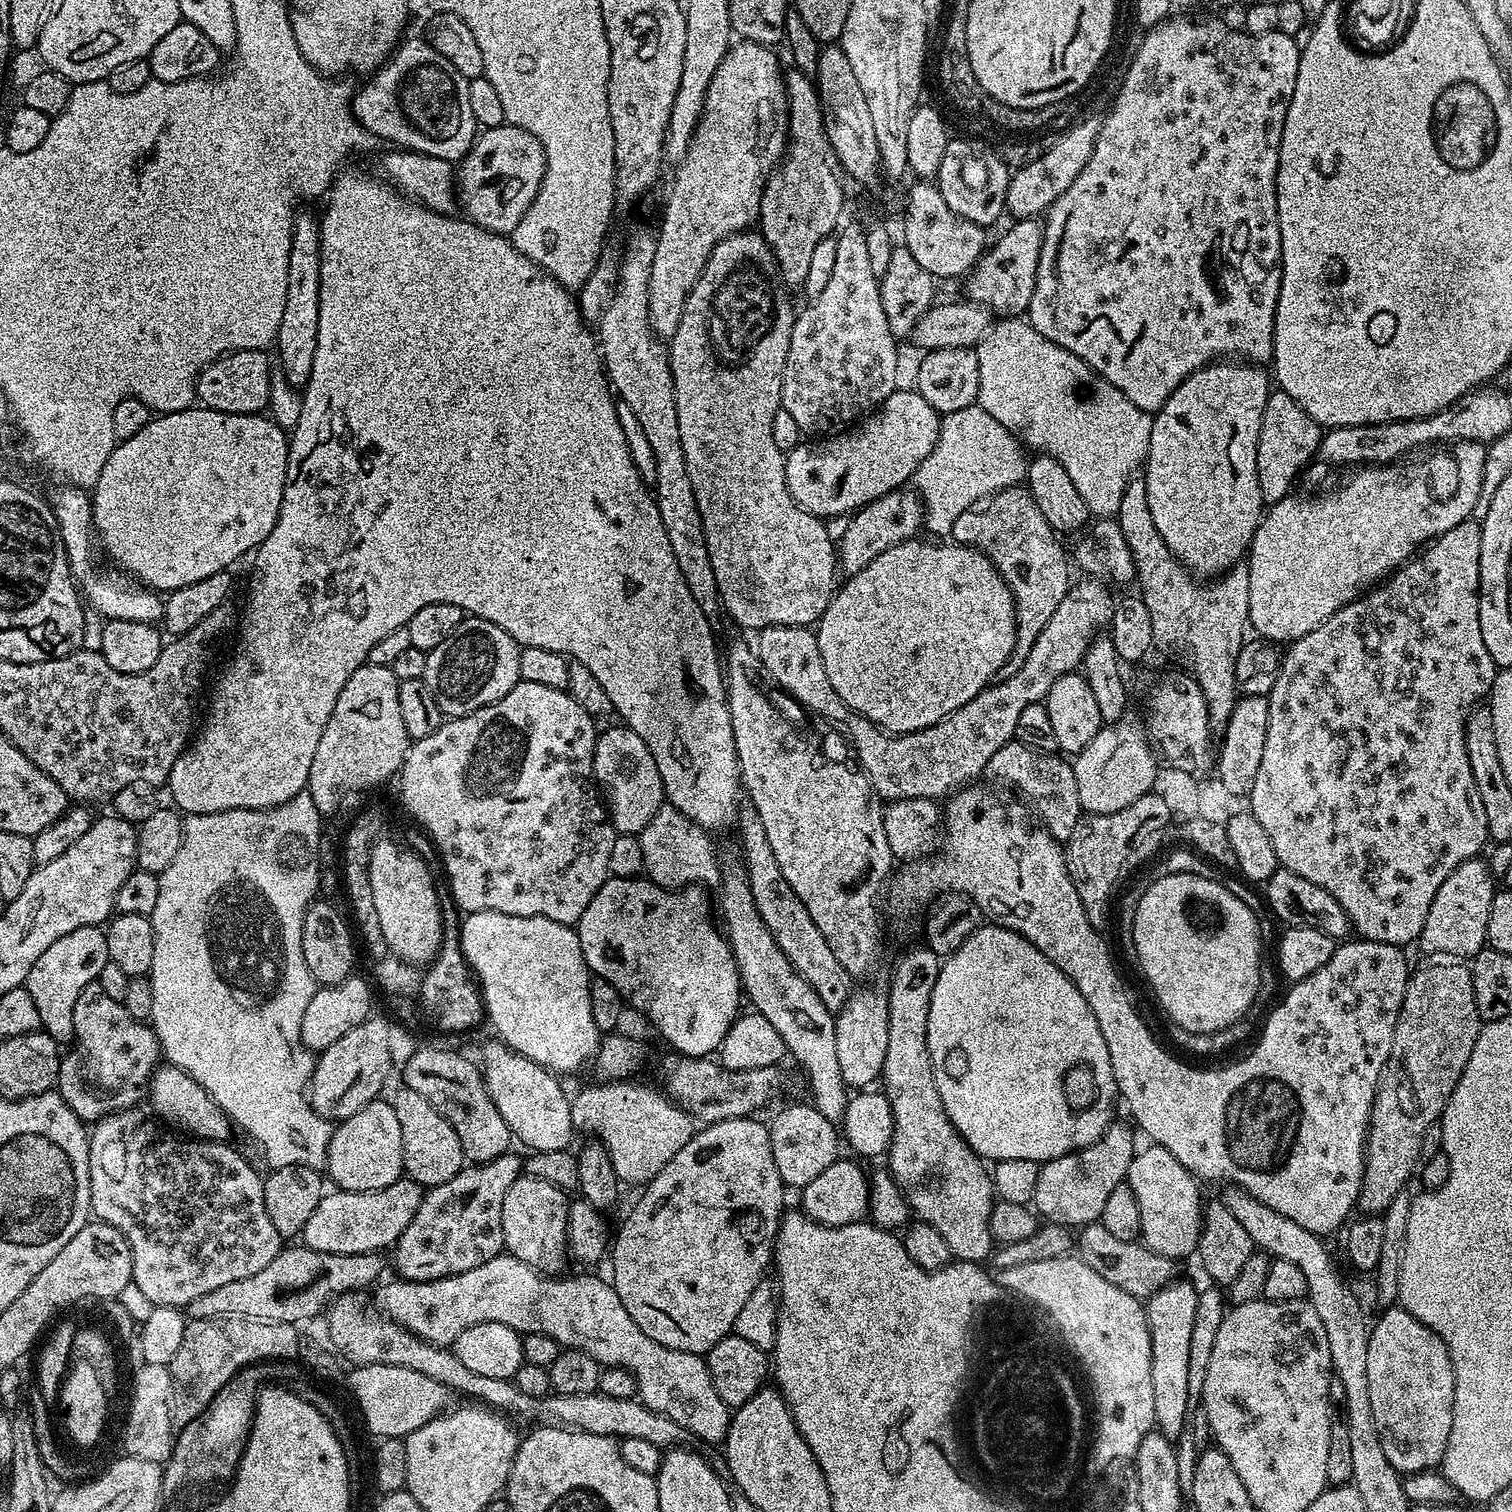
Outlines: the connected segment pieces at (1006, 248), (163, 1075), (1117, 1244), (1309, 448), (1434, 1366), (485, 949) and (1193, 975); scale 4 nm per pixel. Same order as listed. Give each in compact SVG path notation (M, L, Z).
M1020 218L1009 232L1004 232L980 257L968 273L967 299L984 305L1000 318L1020 318L1027 313L1030 298L1034 298L1034 282L1038 272L1038 258L1042 250L1044 230L1036 218Z
M161 1063L153 1072L152 1079L148 1082L146 1100L147 1103L152 1103L151 1111L169 1129L175 1130L185 1137L224 1142L229 1139L228 1135L234 1132L232 1121L217 1106L214 1098L210 1098L210 1094L206 1094L204 1087L194 1078L190 1078L190 1074L186 1074L173 1064Z
M1099 1222L1083 1225L1079 1229L1078 1255L1090 1267L1098 1270L1098 1274L1102 1274L1106 1282L1114 1282L1114 1286L1126 1290L1126 1294L1134 1294L1141 1298L1152 1296L1167 1284L1171 1284L1174 1279L1173 1260L1162 1254L1154 1254L1154 1250L1147 1248L1143 1242L1122 1242L1122 1238L1114 1238L1114 1234L1110 1234L1110 1230L1106 1230L1106 1226Z
M1279 390L1269 391L1266 410L1262 410L1262 426L1256 447L1256 469L1258 490L1265 505L1277 504L1293 491L1292 483L1301 479L1301 473L1314 460L1320 450L1322 426L1290 398L1290 394Z
M1399 1306L1385 1307L1380 1313L1382 1313L1381 1316L1371 1325L1368 1334L1368 1349L1366 1350L1366 1383L1370 1386L1370 1410L1374 1410L1374 1426L1378 1426L1378 1438L1382 1442L1382 1450L1386 1450L1386 1458L1390 1458L1390 1466L1394 1466L1396 1471L1401 1474L1427 1472L1435 1469L1443 1461L1444 1451L1452 1433L1454 1370L1450 1362L1450 1354L1446 1350L1442 1338L1438 1338L1438 1334L1434 1334L1434 1330L1430 1330L1430 1326L1418 1322L1418 1318L1414 1318L1414 1314L1410 1314L1404 1308Z
M470 912L463 917L460 926L460 951L480 985L487 1023L490 1022L496 1027L496 1032L500 1035L497 1037L509 1048L514 1049L520 1056L530 1058L553 1074L576 1072L584 1063L585 1067L595 1057L602 1034L598 1030L598 1026L594 1026L594 1014L590 1014L590 973L586 958L582 954L582 946L575 927L562 922L554 922L550 918L542 918L541 916L515 916L514 914L502 914L501 912Z
M1179 872L1170 874L1166 878L1158 878L1144 888L1144 893L1132 919L1131 947L1136 948L1136 956L1140 959L1140 968L1144 971L1144 976L1148 979L1148 984L1152 987L1152 992L1156 995L1161 1010L1181 1028L1181 1033L1184 1034L1189 1032L1210 1034L1245 1019L1249 1015L1247 1012L1251 1010L1252 1003L1256 1000L1256 995L1260 992L1260 924L1256 921L1251 906L1246 901L1239 900L1230 889L1223 888L1220 883L1219 879L1202 878L1193 872Z

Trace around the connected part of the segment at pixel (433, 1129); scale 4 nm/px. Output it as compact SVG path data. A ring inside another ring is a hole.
M403 1086L397 1087L396 1097L390 1103L394 1114L398 1114L398 1126L402 1126L402 1158L407 1179L425 1189L438 1186L442 1182L450 1182L454 1174L465 1167L466 1161L462 1142L458 1142L458 1134L454 1134L454 1126L418 1094L418 1090L410 1090Z

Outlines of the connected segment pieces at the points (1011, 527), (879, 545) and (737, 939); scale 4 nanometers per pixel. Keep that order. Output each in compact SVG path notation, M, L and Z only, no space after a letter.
M1024 486L1003 488L1001 492L993 492L987 500L962 510L954 521L950 536L955 543L977 548L986 554L1010 586L1016 600L1016 645L1008 661L1000 667L1000 676L1018 674L1018 666L1026 662L1026 654L1030 654L1038 634L1046 630L1046 622L1050 622L1054 610L1058 610L1058 602L1066 598L1070 587L1069 553L1068 556L1064 553L1063 546L1056 541L1058 534L1050 522L1042 518L1038 502L1034 502Z
M897 490L870 502L865 508L857 508L847 517L847 522L846 534L838 541L838 568L845 577L850 577L858 574L858 570L866 570L866 566L870 566L878 554L886 554L890 546L913 539L919 533L916 531L921 531L924 501L915 491Z
M739 859L732 860L729 864L727 861L726 866L721 867L718 891L720 891L718 912L719 915L720 912L724 915L722 928L726 933L728 945L732 947L736 969L740 975L740 987L747 1003L749 1000L752 1003L749 1005L755 1011L760 1012L762 1018L770 1021L774 1025L774 1030L778 1030L778 1034L782 1034L785 1049L800 1063L800 1068L804 1071L805 1078L808 1079L808 1088L812 1091L811 1103L820 1111L822 1118L826 1118L831 1124L839 1125L846 1110L850 1092L838 1066L838 1049L834 1042L836 1037L835 1015L826 1006L826 1002L822 1002L822 998L818 998L818 994L814 994L814 990L808 985L806 978L797 974L790 958L786 958L782 946L778 946L774 934L770 934L766 922L762 922L762 914L758 914L758 906L754 906L754 894L750 890L748 872Z

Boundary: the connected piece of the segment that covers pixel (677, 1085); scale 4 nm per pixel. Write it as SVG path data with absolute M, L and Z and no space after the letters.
M668 1055L672 1056L664 1060L663 1084L668 1099L697 1121L704 1120L700 1122L705 1125L759 1113L756 1111L766 1107L784 1084L784 1076L779 1072L781 1069L774 1064L761 1068L726 1068L712 1058Z

